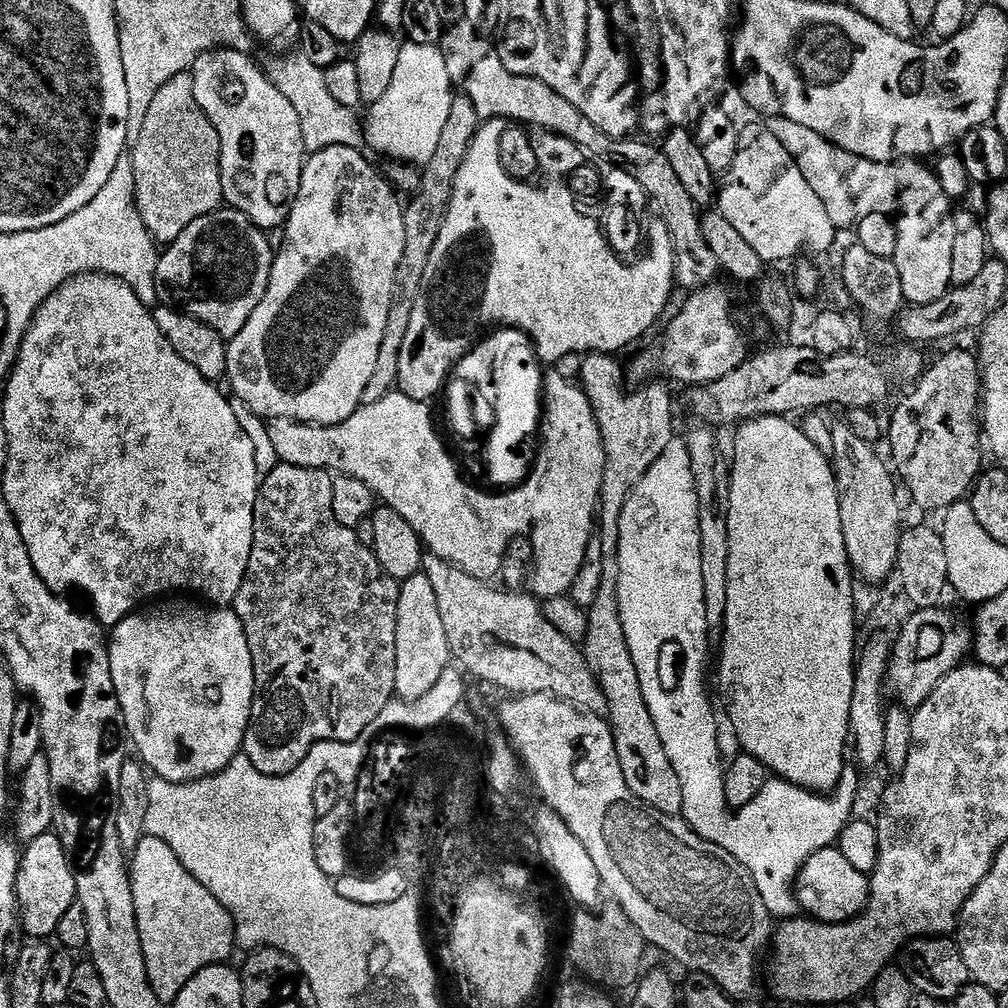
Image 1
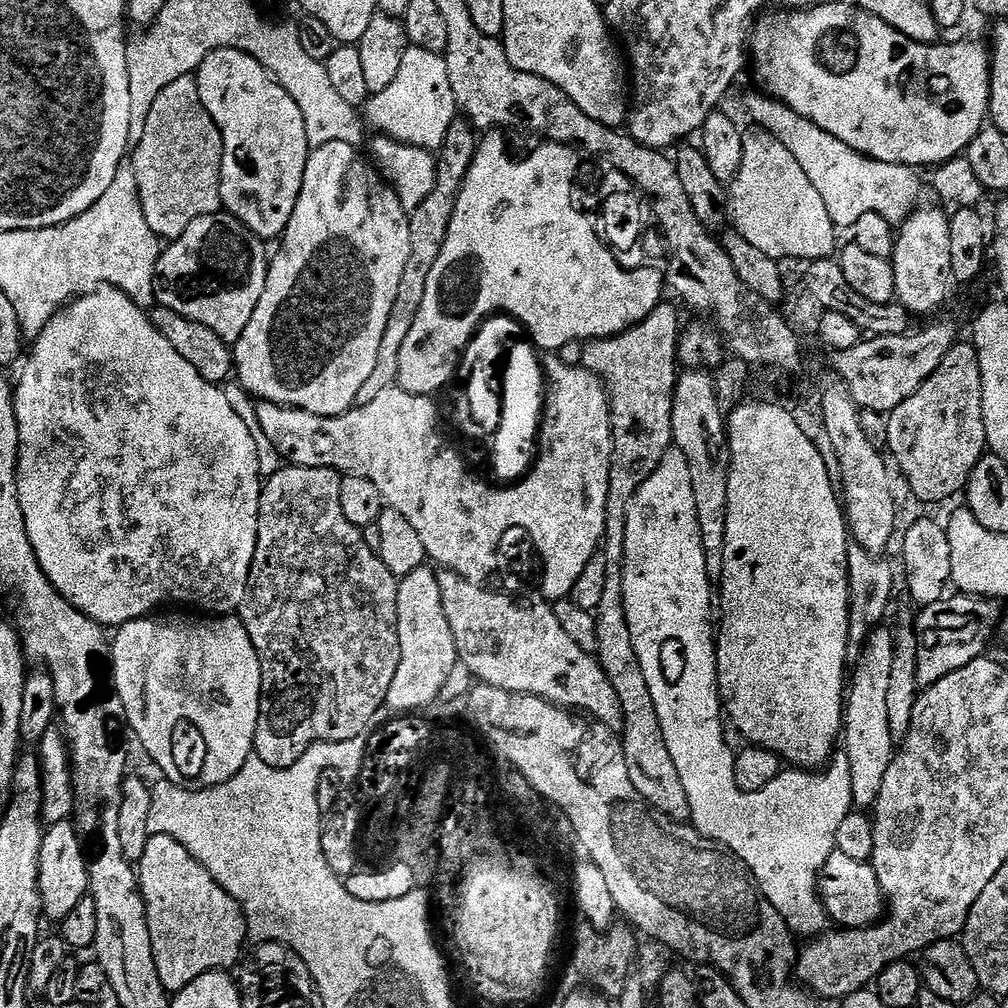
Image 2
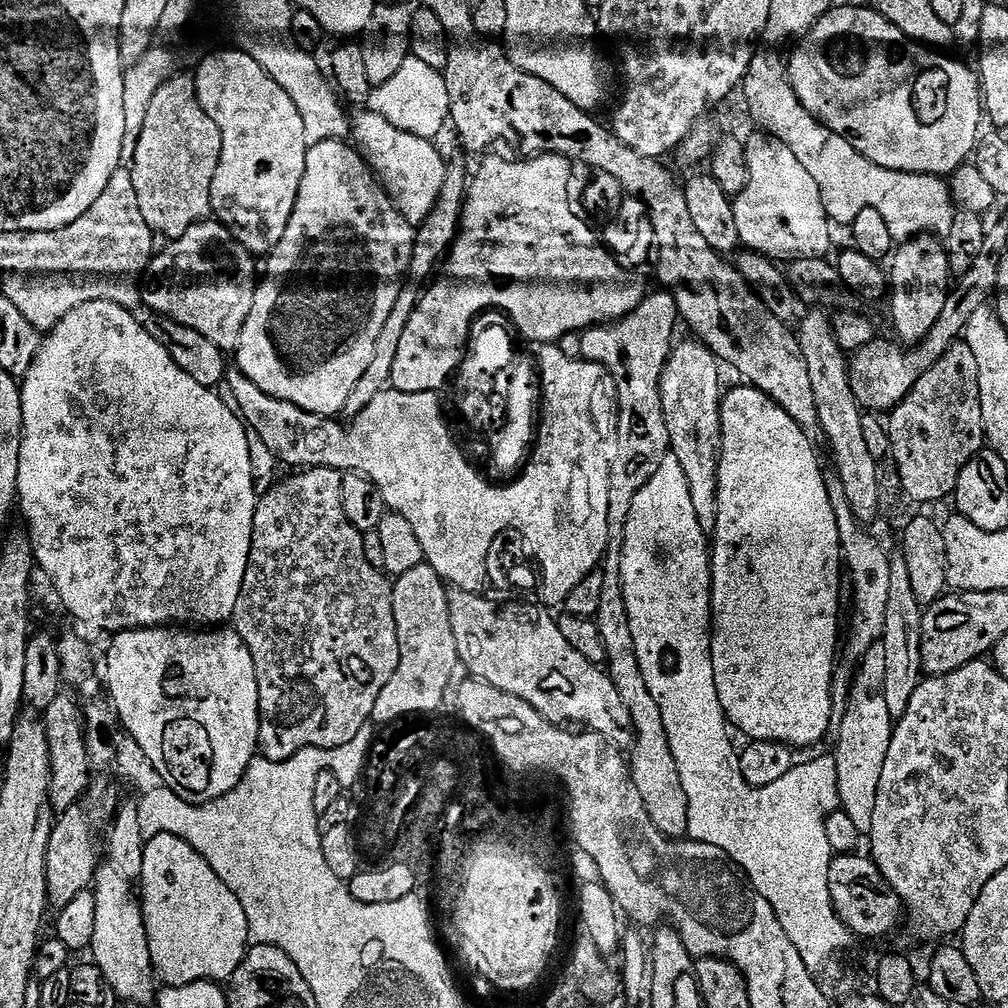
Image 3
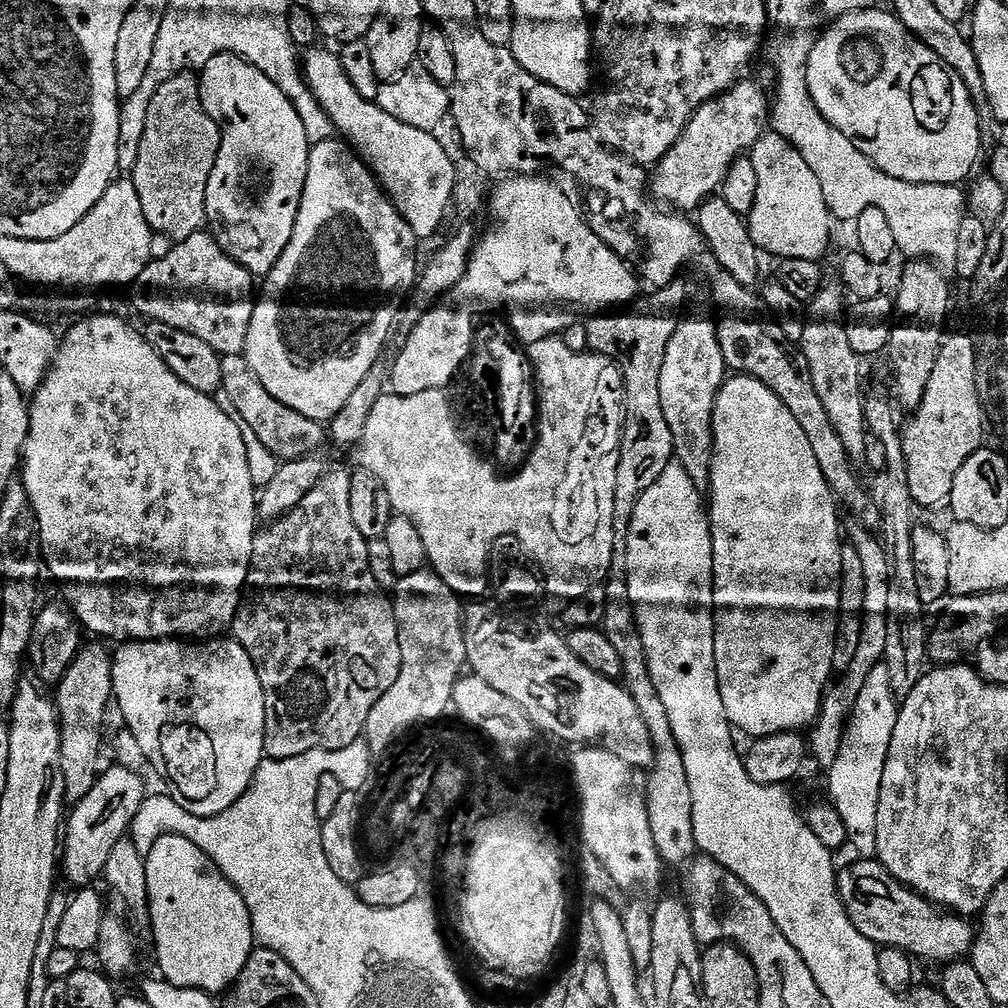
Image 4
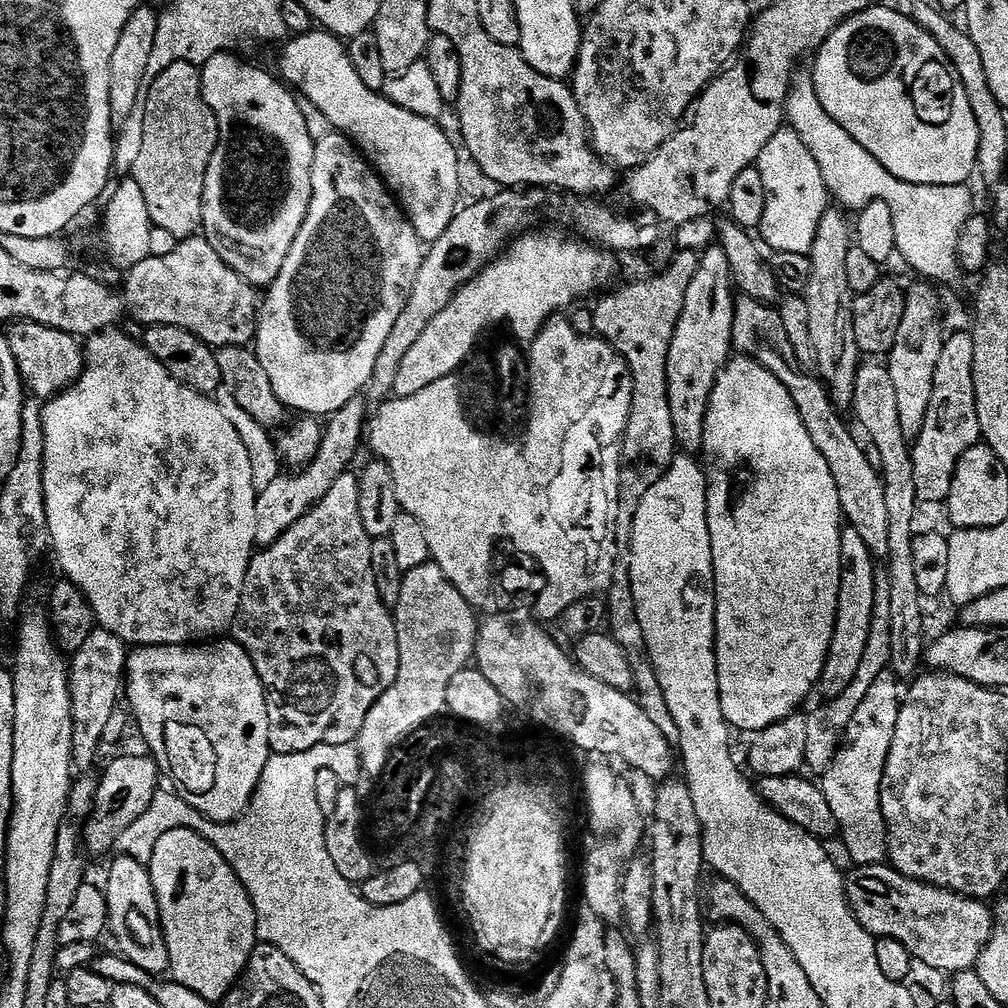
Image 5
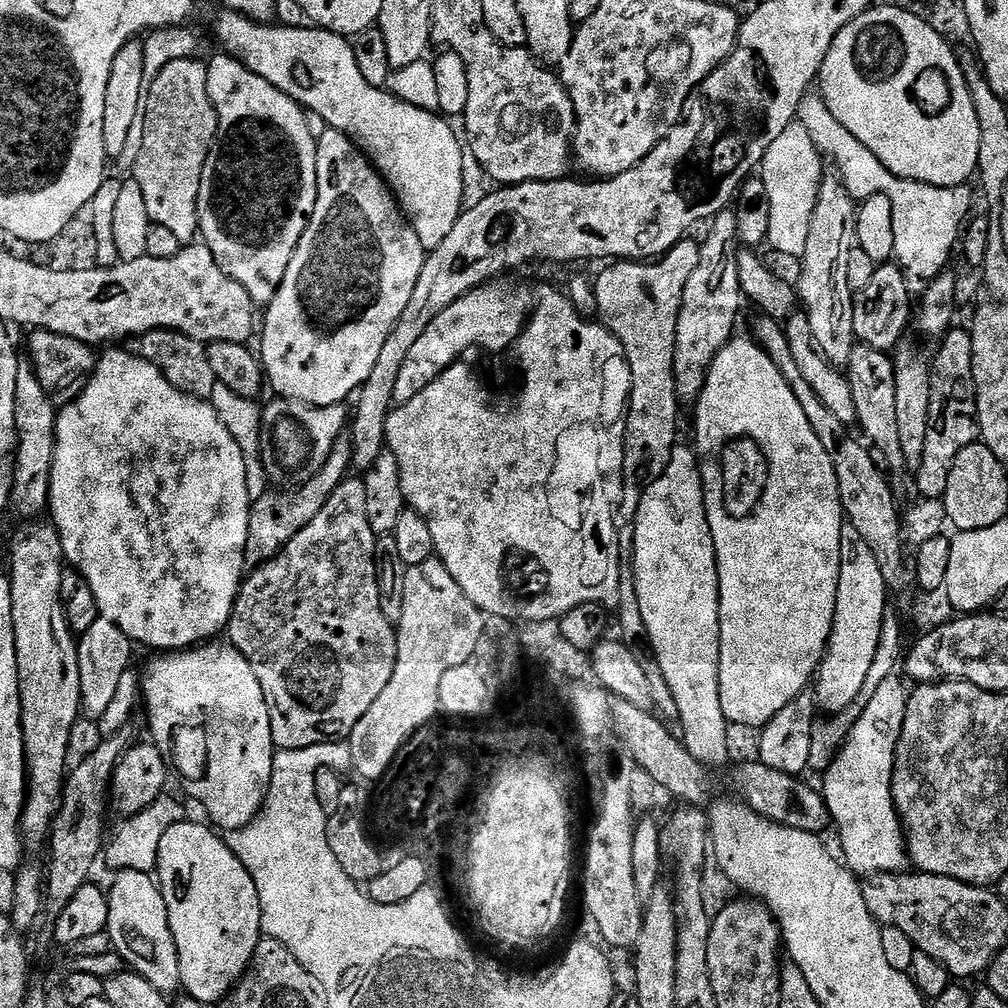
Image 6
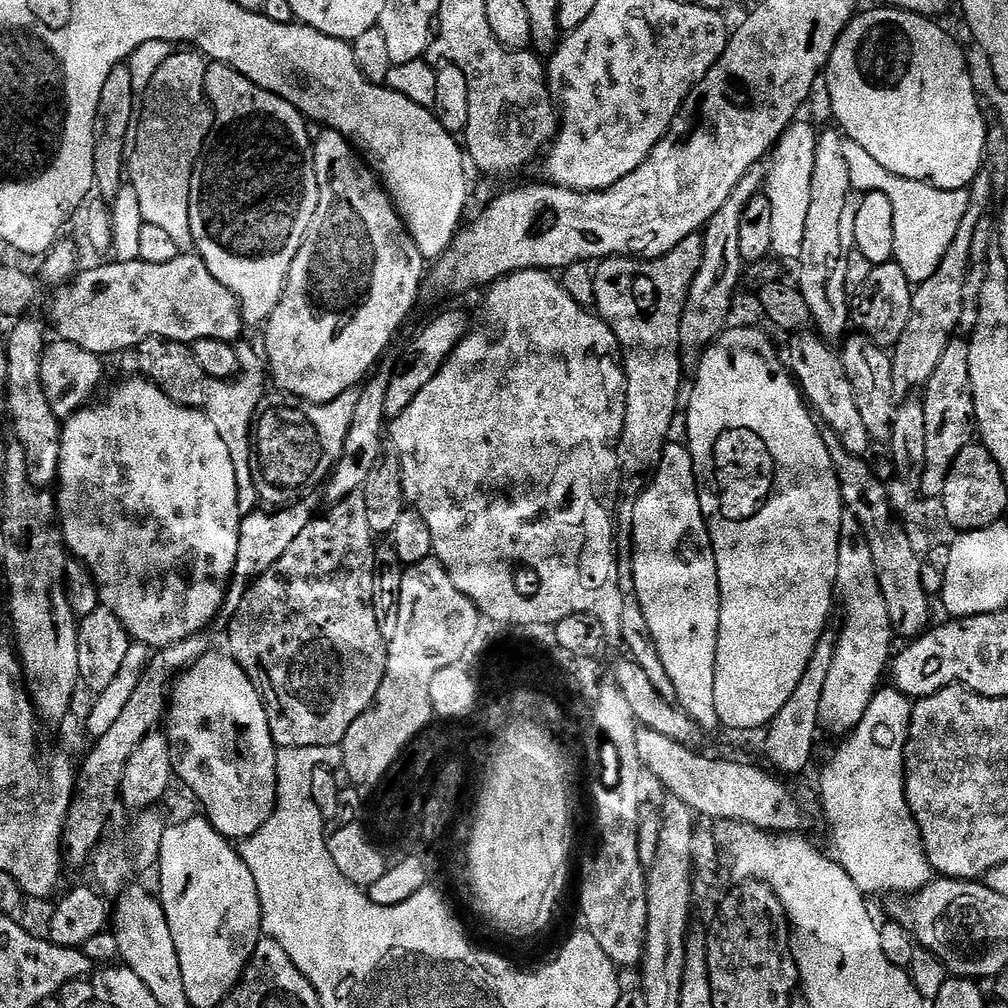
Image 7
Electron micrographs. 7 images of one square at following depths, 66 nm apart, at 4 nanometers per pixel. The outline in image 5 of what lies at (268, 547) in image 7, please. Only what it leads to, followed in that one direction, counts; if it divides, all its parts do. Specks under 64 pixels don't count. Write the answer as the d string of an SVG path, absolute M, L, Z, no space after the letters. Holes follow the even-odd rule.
M360 398L346 402L346 406L342 406L342 410L327 417L322 428L315 460L288 474L292 476L274 477L265 488L263 485L257 491L256 509L254 510L254 538L257 545L273 544L287 528L294 526L294 522L298 522L298 518L305 516L328 493L330 486L334 486L334 482L338 482L338 478L343 472L349 471L348 463L355 458L356 451L360 448L360 440L362 444L362 437L365 435L366 425L370 420L370 408L368 412L367 407L369 408L369 405Z

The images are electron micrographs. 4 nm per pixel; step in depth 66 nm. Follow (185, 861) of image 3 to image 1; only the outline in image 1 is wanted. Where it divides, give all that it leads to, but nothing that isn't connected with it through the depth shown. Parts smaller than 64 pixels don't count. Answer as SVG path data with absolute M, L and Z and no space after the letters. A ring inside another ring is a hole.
M145 834L130 856L130 875L140 941L154 994L173 1002L203 968L223 965L237 947L236 923L222 902L170 850L162 838Z

